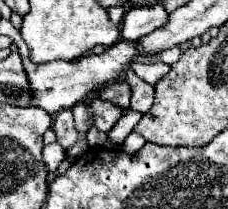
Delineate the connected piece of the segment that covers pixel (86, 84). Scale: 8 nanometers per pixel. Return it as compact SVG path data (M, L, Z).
M19 39L17 43L19 55L23 55L23 65L25 65L25 73L29 79L29 87L31 87L31 101L29 105L33 107L41 107L45 109L49 115L63 111L63 109L71 109L73 105L77 105L79 101L85 99L85 95L93 93L97 89L97 85L105 85L113 79L119 79L123 69L141 55L149 55L149 53L141 53L137 49L135 43L127 43L127 41L119 41L117 45L109 47L105 53L101 55L87 55L81 57L79 61L73 63L65 63L65 61L53 61L53 63L43 63L43 65L35 65L29 59L29 47L23 43L23 39Z

